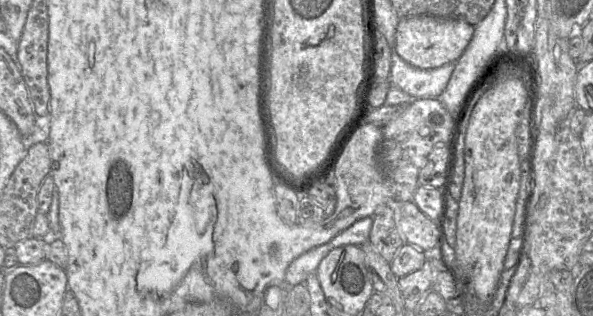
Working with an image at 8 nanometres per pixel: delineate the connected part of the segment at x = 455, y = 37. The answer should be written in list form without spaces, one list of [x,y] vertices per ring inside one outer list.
[[[433,16],[400,18],[396,28],[395,48],[409,65],[419,69],[435,69],[455,63],[463,54],[474,33],[474,26],[459,19]]]

